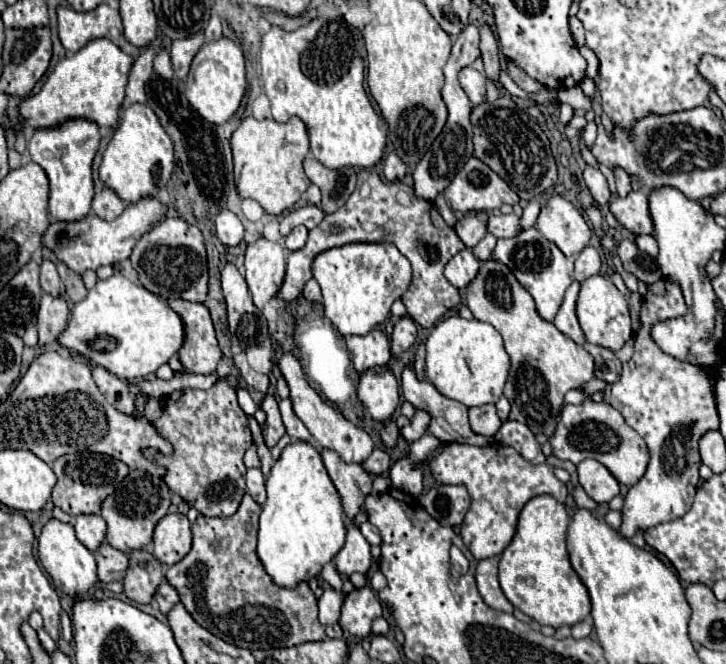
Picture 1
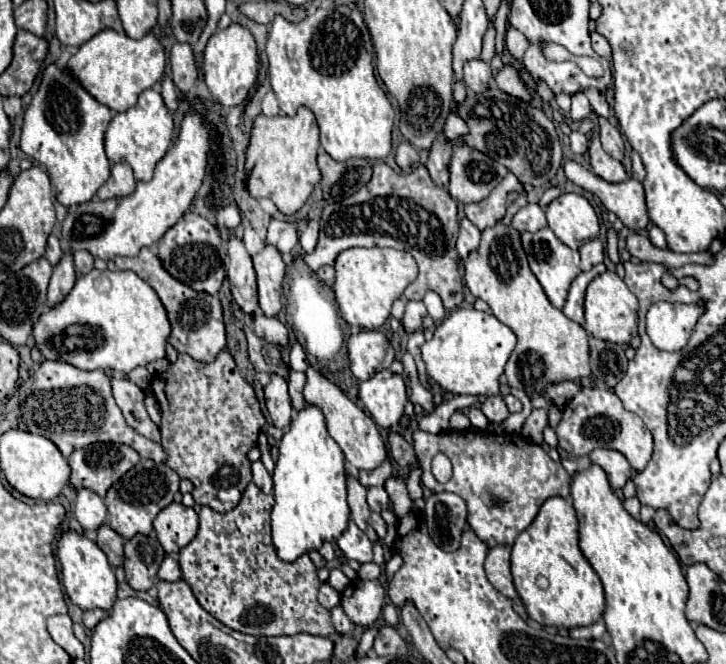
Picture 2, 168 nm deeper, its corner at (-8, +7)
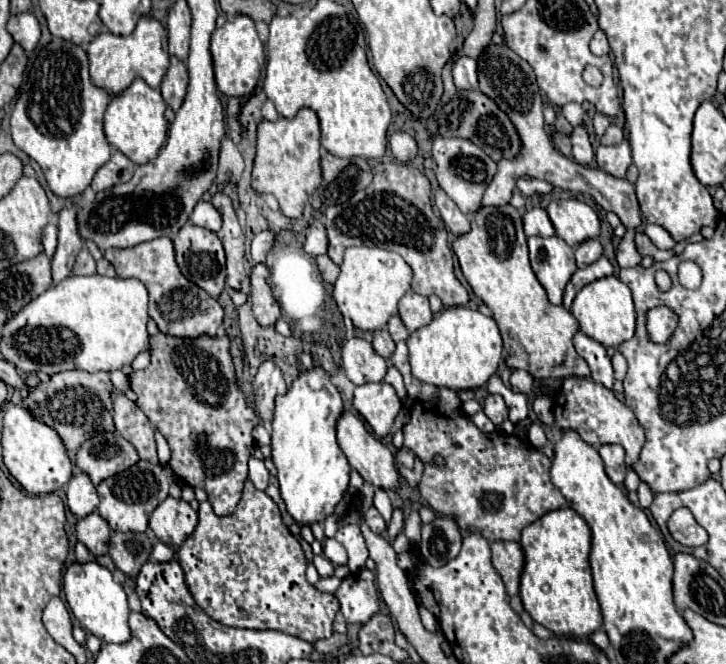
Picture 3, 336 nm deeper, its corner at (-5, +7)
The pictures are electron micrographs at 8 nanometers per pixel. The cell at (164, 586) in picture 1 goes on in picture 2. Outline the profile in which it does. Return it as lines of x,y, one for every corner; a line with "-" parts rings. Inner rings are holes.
165,557
165,561
161,563
161,569
159,569
159,579
169,581
169,583
175,583
177,579
181,579
179,563
175,559
171,559
171,557

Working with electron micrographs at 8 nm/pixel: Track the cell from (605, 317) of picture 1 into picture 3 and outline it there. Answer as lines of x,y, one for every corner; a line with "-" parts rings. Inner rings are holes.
616,275
602,277
586,285
584,289
580,289
580,293
574,297
570,311
576,317
580,331
586,333
590,339
602,343
604,347
618,347
620,343
632,339
634,335
636,315
634,315
632,295
630,295
630,289

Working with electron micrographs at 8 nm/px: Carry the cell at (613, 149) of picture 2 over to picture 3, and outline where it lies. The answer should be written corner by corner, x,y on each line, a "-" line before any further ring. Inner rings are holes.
610,125
608,131
606,131
606,135
600,139
600,143
602,143
602,145
616,145
616,143
622,141
622,137
624,137
622,129
620,129
618,125

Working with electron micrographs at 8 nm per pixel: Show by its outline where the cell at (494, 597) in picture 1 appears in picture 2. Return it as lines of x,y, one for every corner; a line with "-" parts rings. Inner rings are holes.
509,545
493,547
485,559
485,573
497,591
501,591
509,599
515,599
517,591
513,587
513,579
509,571
509,555
511,555

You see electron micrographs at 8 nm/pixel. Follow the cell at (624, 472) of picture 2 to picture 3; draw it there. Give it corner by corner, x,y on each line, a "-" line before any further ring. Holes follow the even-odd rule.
602,445
598,449
604,465
606,465
606,473
608,477
616,483
622,485
624,477
626,477
626,463
624,463
624,447
622,445

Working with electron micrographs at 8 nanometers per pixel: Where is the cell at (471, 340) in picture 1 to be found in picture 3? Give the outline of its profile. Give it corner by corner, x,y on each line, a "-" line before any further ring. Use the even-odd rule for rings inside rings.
468,307
442,309
430,325
412,331
406,345
412,377
454,391
484,387
502,361
502,337
496,321

